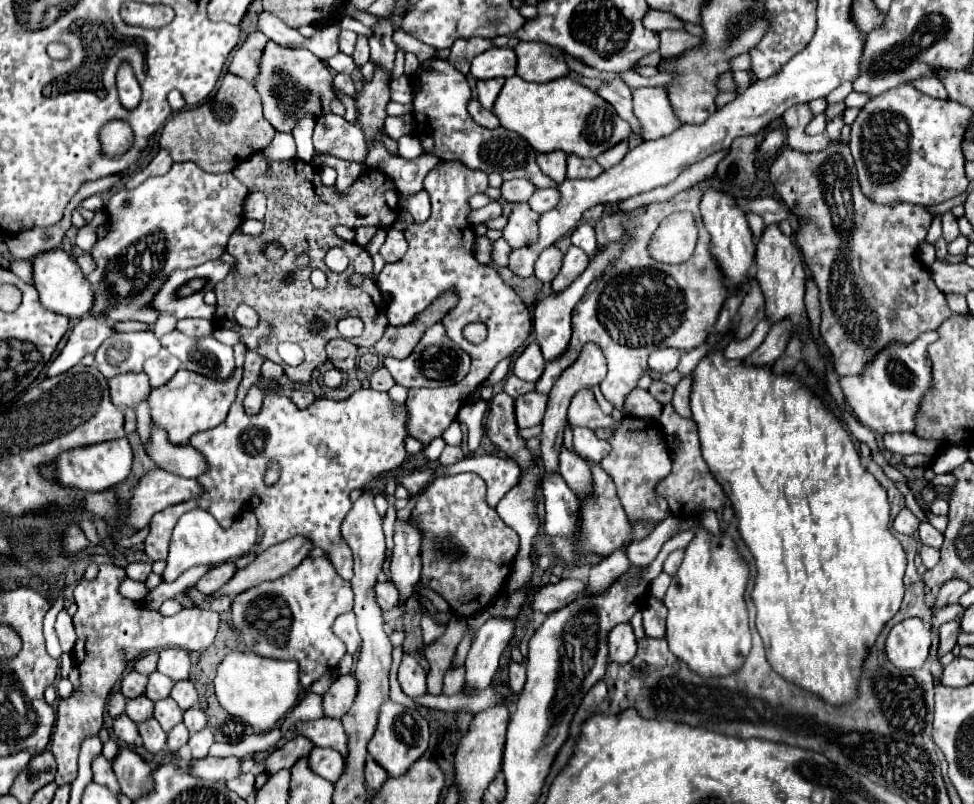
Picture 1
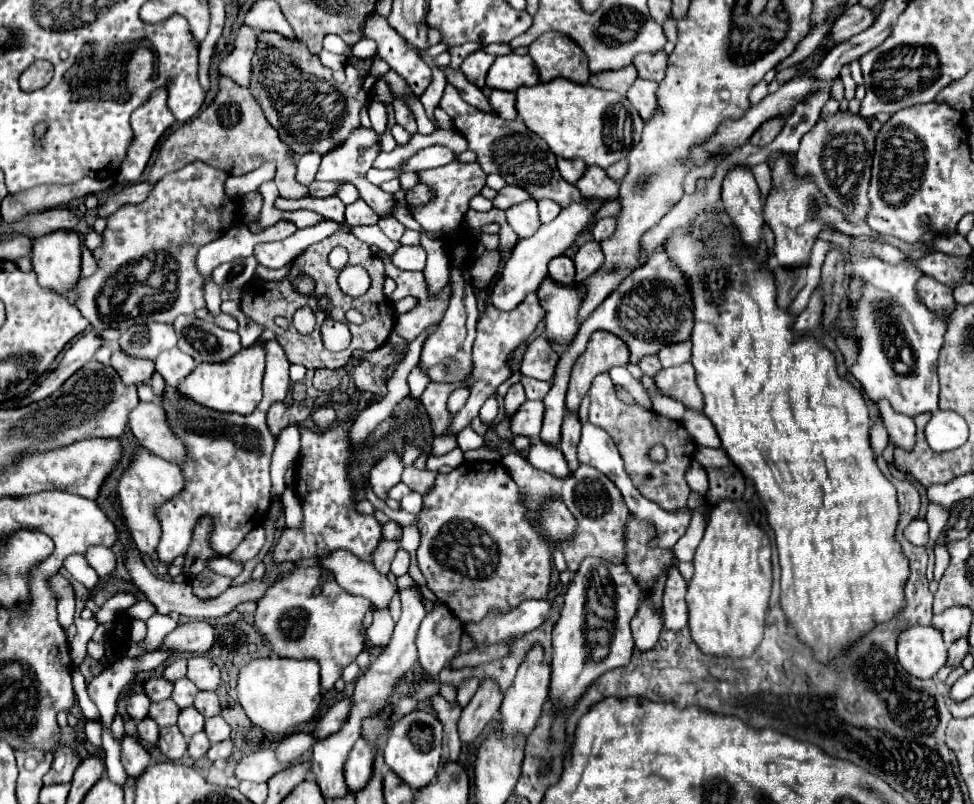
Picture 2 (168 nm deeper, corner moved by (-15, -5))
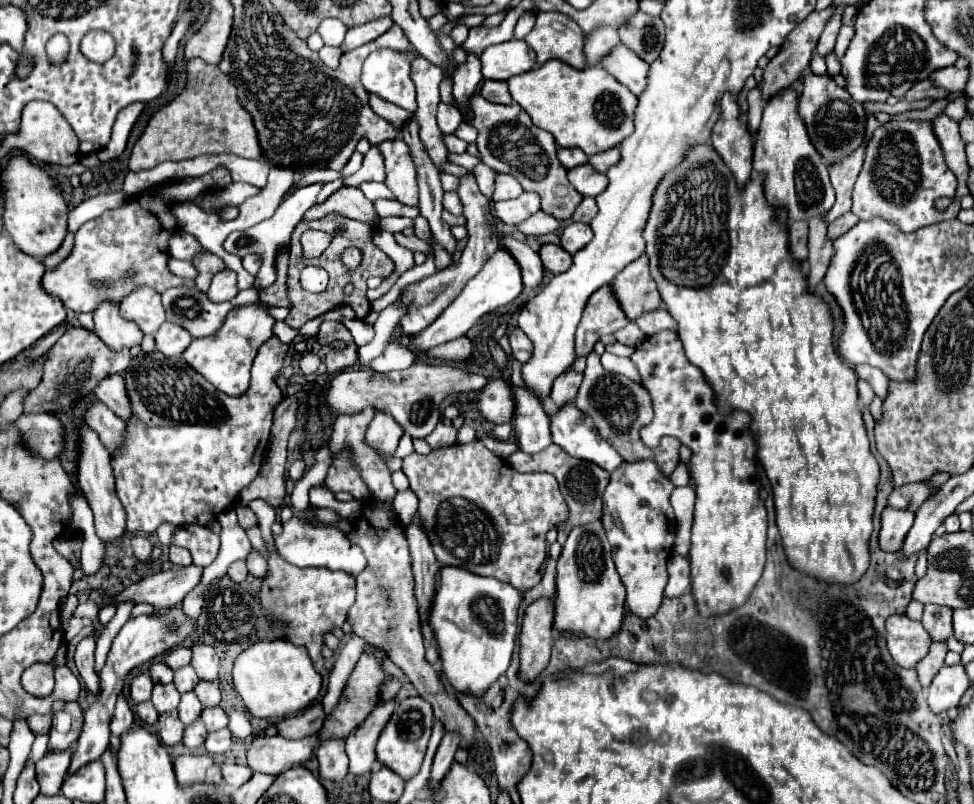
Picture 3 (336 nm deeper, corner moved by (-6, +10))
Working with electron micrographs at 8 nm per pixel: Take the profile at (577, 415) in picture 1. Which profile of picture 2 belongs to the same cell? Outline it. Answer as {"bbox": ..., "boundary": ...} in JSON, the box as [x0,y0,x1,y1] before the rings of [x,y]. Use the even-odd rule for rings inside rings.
{"bbox":[589,374,693,512],"boundary":[[[599,374],[593,380],[593,384],[589,388],[589,398],[591,398],[589,422],[603,428],[613,438],[613,442],[617,444],[617,448],[625,460],[625,472],[633,480],[635,488],[647,500],[659,504],[665,512],[677,512],[677,510],[685,508],[691,488],[683,476],[685,476],[685,468],[693,456],[693,440],[687,434],[685,426],[681,422],[665,418],[657,412],[643,410],[637,404],[627,406],[621,400],[617,400],[609,374]],[[655,444],[661,444],[667,450],[667,458],[663,462],[653,462],[649,458],[649,450]],[[687,444],[689,444],[689,456],[687,456]]]}

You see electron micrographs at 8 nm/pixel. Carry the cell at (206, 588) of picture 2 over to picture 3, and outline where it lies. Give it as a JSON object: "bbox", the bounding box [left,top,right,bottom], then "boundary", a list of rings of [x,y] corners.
{"bbox":[114,565,202,609],"boundary":[[[188,565],[188,567],[172,567],[168,571],[160,571],[154,575],[148,575],[140,579],[138,583],[126,587],[114,597],[114,603],[124,603],[132,601],[134,605],[138,603],[148,603],[158,609],[164,609],[168,605],[180,603],[188,591],[192,591],[202,577],[202,567],[198,565]]]}

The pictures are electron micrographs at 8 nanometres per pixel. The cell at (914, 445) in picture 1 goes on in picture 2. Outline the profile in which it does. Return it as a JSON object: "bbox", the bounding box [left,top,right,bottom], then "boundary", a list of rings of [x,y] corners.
{"bbox":[879,400,915,452],"boundary":[[[881,400],[879,404],[885,428],[889,432],[891,442],[895,444],[895,448],[903,448],[905,452],[911,452],[911,448],[915,448],[915,424],[909,416],[901,416],[897,412],[893,412],[893,408],[889,406],[889,402]]]}

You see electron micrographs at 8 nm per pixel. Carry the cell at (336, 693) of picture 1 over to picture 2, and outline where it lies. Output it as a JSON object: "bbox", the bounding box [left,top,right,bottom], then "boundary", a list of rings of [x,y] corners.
{"bbox":[313,696,351,740],"boundary":[[[345,696],[345,698],[339,700],[339,702],[335,702],[335,704],[327,710],[327,714],[317,722],[313,734],[315,734],[319,740],[323,740],[323,738],[339,732],[339,728],[347,722],[347,712],[351,712],[351,698],[349,698],[349,696]]]}

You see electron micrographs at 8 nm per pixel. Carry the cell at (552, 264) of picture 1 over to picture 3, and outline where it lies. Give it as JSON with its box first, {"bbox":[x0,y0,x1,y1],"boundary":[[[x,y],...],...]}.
{"bbox":[540,245,572,275],"boundary":[[[542,245],[540,259],[542,259],[546,271],[558,275],[558,273],[564,273],[570,267],[572,255],[566,249],[562,249],[560,245]]]}

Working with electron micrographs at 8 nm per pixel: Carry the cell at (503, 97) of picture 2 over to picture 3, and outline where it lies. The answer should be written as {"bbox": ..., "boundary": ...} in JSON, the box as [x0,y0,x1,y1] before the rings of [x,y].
{"bbox":[480,81,512,105],"boundary":[[[484,81],[480,87],[480,95],[490,103],[502,103],[502,105],[512,103],[508,83],[502,83],[502,81]]]}

